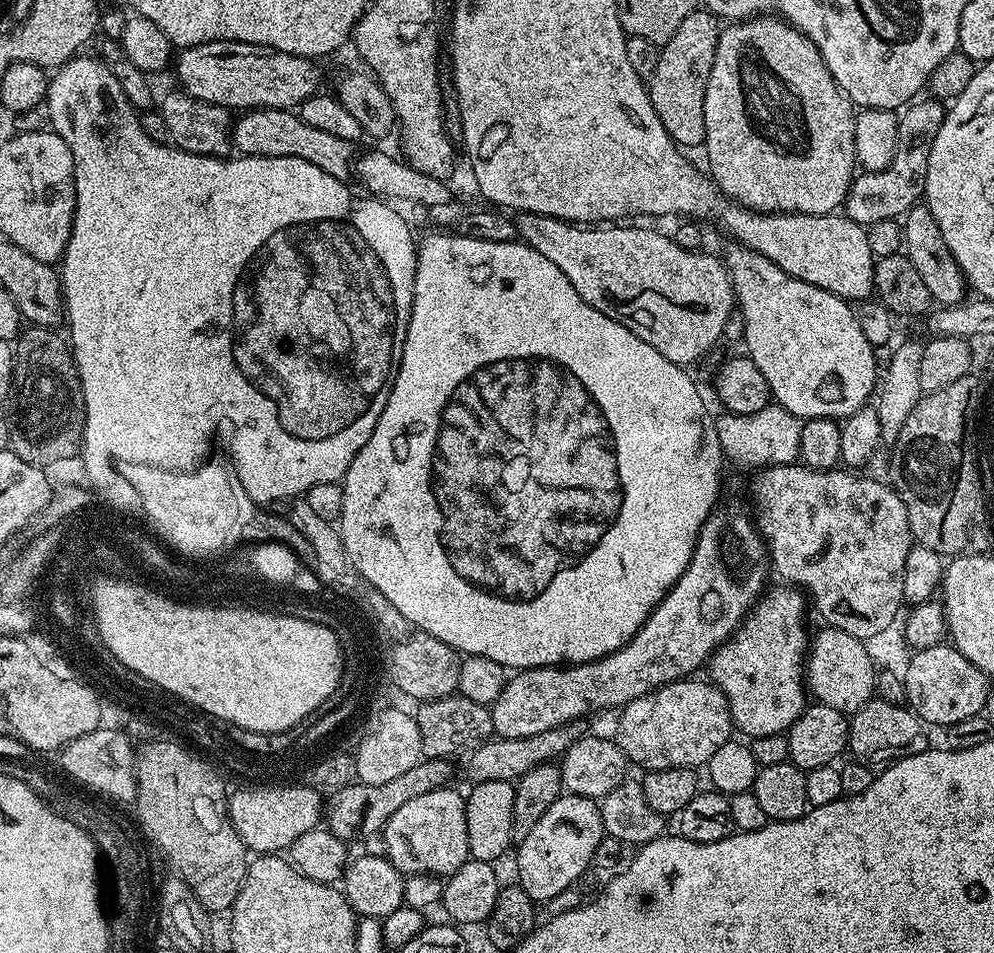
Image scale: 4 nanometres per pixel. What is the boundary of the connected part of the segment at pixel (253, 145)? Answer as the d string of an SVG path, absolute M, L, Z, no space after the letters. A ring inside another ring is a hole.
M254 108L237 115L232 125L232 146L237 153L246 156L302 158L302 162L310 162L310 166L318 166L318 170L326 170L326 174L343 181L354 172L353 141L317 130L302 122L295 111L283 108Z

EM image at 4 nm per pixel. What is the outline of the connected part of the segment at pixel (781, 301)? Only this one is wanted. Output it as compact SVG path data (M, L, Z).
M732 242L727 246L729 248L722 252L722 259L732 283L732 295L738 311L744 315L742 344L748 347L745 348L746 355L752 359L754 366L758 366L766 382L770 382L773 401L801 421L826 418L837 422L869 403L878 387L877 353L872 344L866 342L866 334L862 334L862 326L858 326L853 305L841 296L830 294L830 290L822 290L786 274L786 270L774 266L770 258L744 244Z

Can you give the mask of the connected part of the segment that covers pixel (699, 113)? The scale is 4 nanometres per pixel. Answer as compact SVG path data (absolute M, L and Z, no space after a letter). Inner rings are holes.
M707 10L686 14L686 18L682 18L682 26L674 30L674 38L667 40L660 48L658 67L646 81L654 114L662 118L662 126L666 126L666 134L670 134L674 143L684 150L699 149L706 138L704 113L706 82L714 66L714 54L718 50L721 31L721 21Z

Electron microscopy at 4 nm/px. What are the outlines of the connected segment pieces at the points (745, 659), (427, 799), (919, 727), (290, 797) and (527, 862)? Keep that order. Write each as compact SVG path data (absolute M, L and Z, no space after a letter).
M795 586L780 587L784 588L769 587L761 595L732 637L716 647L706 665L711 683L724 693L735 731L745 732L748 738L787 733L806 707L806 653L810 647L810 631L804 625L806 596Z
M455 787L435 788L430 794L421 794L419 798L413 798L406 802L406 806L398 806L394 814L386 822L382 830L384 836L384 848L387 858L401 874L413 876L414 874L430 874L447 878L452 876L459 868L469 860L468 835L466 834L466 810L464 809L465 797L455 792Z
M879 698L866 702L857 712L851 713L848 726L847 751L858 764L887 766L894 760L901 760L930 747L930 740L924 737L925 725L919 716L907 706L897 706Z
M304 789L251 793L242 802L228 817L232 820L234 830L242 838L245 849L252 854L280 854L288 850L297 838L308 831L309 824L316 820L316 812L319 812L316 796L312 792L304 792Z
M561 794L550 806L550 810L546 810L546 814L542 814L542 818L538 818L534 830L530 830L530 834L526 834L526 838L519 841L520 853L516 856L516 872L520 875L518 884L535 902L548 901L562 891L571 889L576 884L575 880L584 871L589 871L594 858L594 850L598 850L598 842L605 834L600 817L600 806L595 799Z

